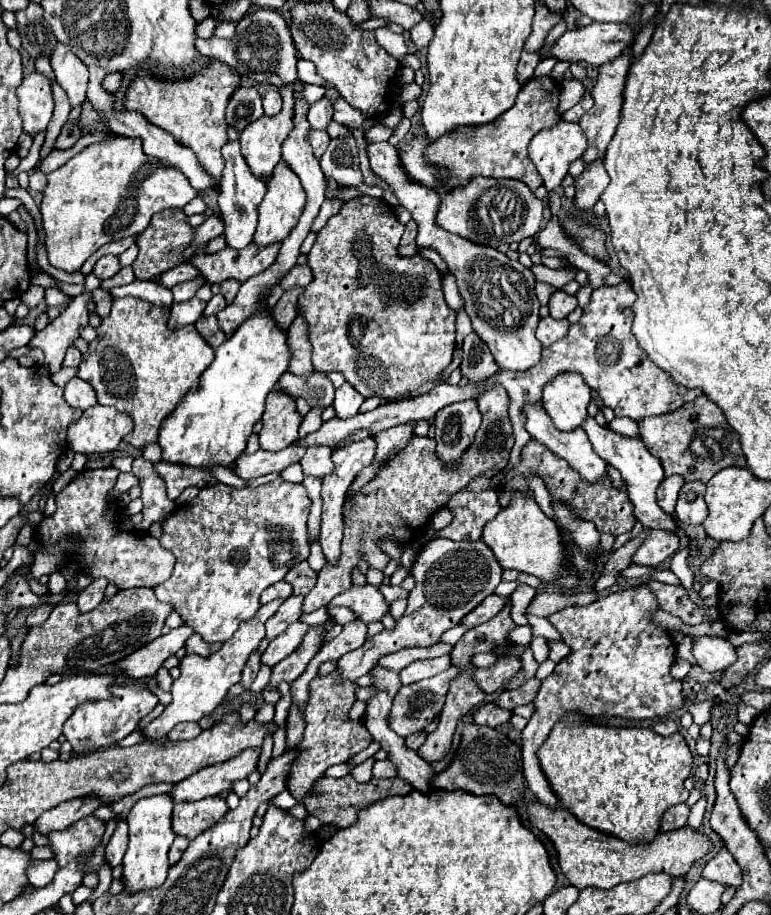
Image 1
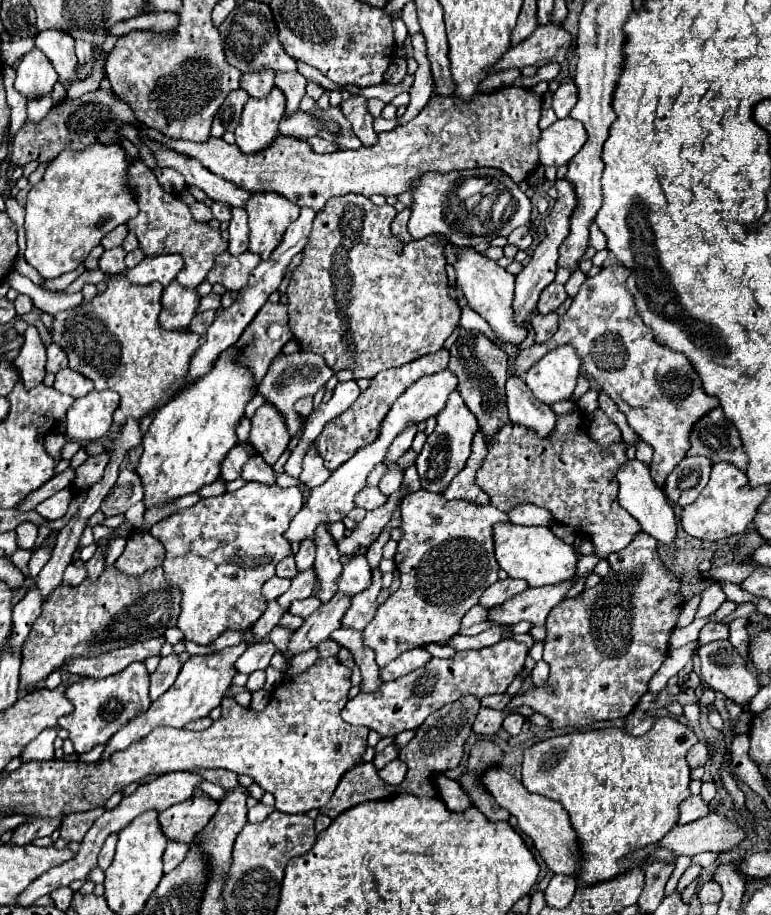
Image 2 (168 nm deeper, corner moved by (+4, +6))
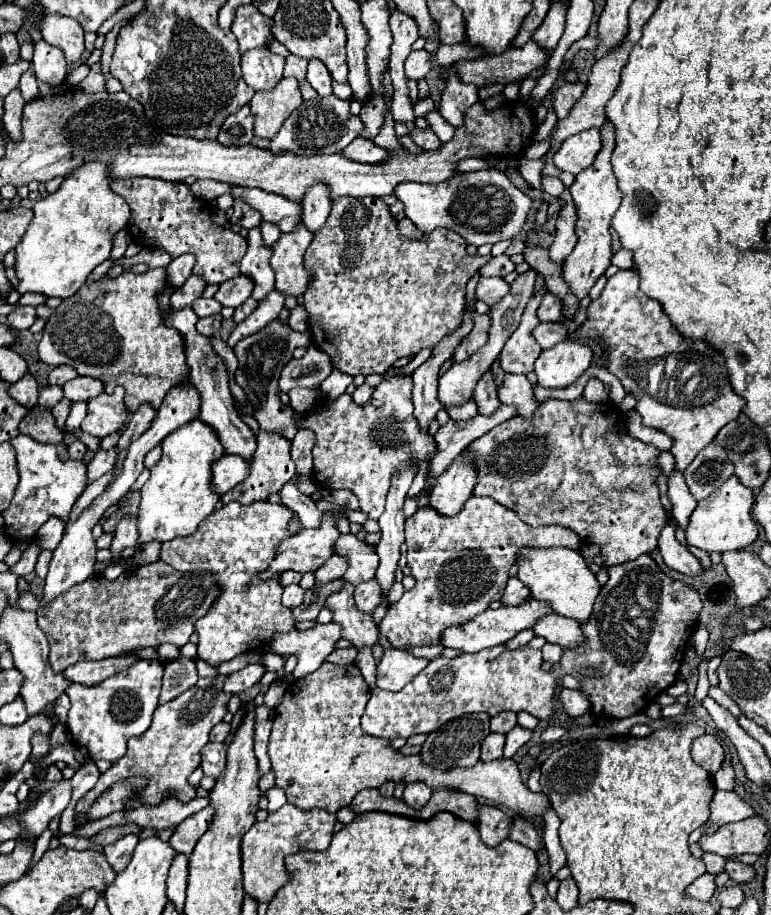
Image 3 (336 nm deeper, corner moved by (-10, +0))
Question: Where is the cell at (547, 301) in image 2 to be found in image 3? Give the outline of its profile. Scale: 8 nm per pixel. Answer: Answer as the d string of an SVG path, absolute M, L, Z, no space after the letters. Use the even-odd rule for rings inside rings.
M546 294L546 298L542 300L542 304L538 308L538 318L540 318L540 322L562 322L564 320L562 300L554 294Z

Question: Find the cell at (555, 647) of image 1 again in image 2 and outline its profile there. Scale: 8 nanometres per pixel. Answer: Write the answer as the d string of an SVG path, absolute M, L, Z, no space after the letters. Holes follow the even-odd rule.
M574 580L554 586L540 586L540 588L526 588L524 592L516 594L512 600L488 610L488 620L502 626L514 626L520 620L528 620L534 626L544 626L548 612L562 602L564 594L572 588Z

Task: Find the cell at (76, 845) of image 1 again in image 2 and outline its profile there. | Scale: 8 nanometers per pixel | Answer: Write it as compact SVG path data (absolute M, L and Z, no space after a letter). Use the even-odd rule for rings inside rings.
M104 808L88 810L88 812L78 812L78 814L68 814L62 818L60 826L60 836L66 838L68 842L82 842L94 820L104 812Z

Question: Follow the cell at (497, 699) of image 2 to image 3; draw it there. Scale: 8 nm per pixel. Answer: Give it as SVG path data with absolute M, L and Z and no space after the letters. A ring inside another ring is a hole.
M504 710L502 714L496 714L490 720L490 730L492 732L508 734L514 726L516 726L516 712L510 712L510 710Z

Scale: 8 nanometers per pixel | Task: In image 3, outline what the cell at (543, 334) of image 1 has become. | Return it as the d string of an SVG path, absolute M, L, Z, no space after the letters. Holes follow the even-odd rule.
M556 322L556 324L540 324L540 326L534 328L534 338L544 350L556 346L558 342L564 342L566 336L568 336L568 330L560 322Z

